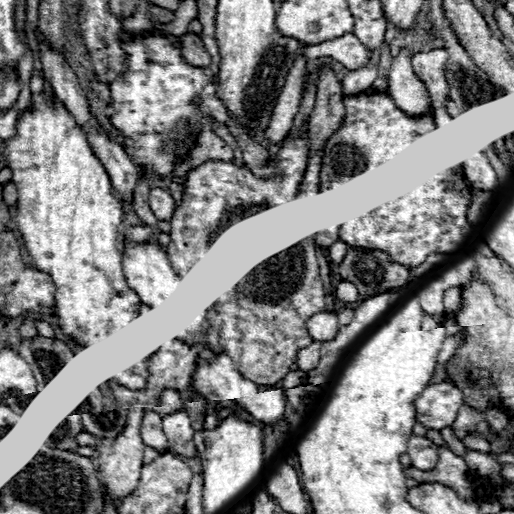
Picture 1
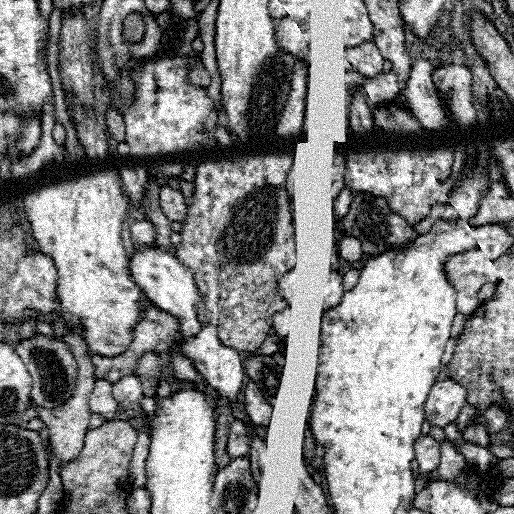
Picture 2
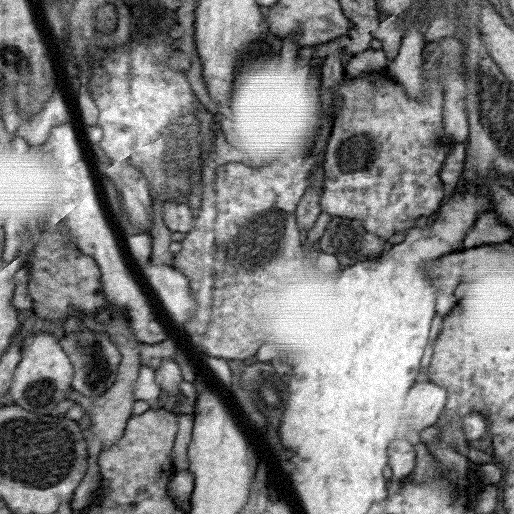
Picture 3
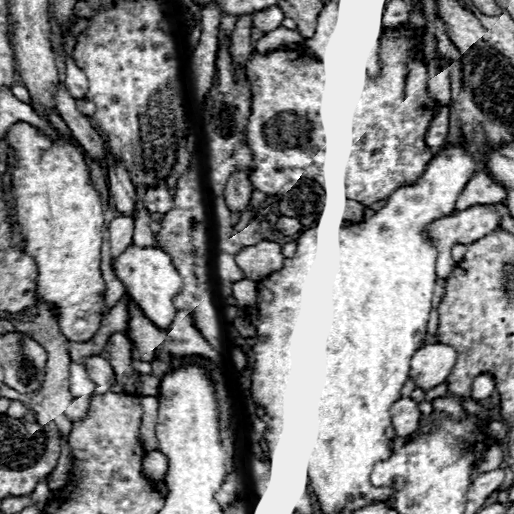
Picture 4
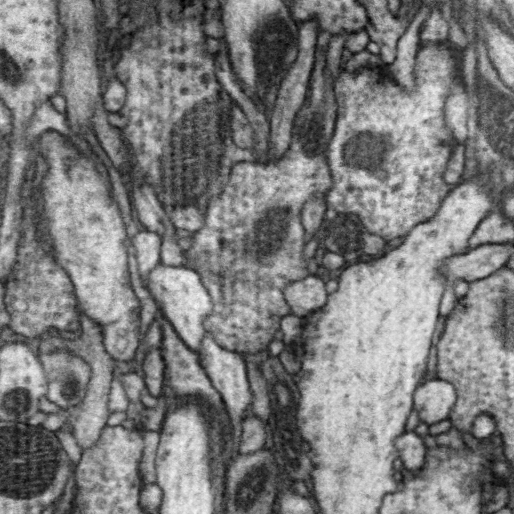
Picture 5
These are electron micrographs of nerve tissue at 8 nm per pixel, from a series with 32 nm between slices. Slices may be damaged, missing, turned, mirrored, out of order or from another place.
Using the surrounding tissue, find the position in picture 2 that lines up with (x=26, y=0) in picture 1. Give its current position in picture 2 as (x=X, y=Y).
(x=48, y=34)

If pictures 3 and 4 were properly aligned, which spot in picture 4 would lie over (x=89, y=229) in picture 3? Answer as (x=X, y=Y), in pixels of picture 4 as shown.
(x=38, y=233)

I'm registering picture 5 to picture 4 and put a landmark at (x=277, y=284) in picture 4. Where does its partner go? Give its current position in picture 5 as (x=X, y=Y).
(x=321, y=321)

